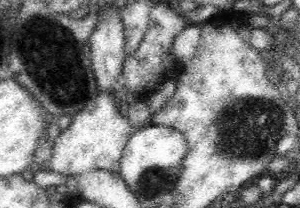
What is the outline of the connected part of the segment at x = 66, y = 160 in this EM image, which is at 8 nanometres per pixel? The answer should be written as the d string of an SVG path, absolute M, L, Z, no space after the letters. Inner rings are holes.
M99 91L86 102L83 110L72 116L72 124L61 131L54 140L52 156L45 168L60 172L65 177L82 174L94 168L104 168L117 174L122 150L138 130L140 128L130 126L125 114L120 113L118 103L114 101L112 94Z

